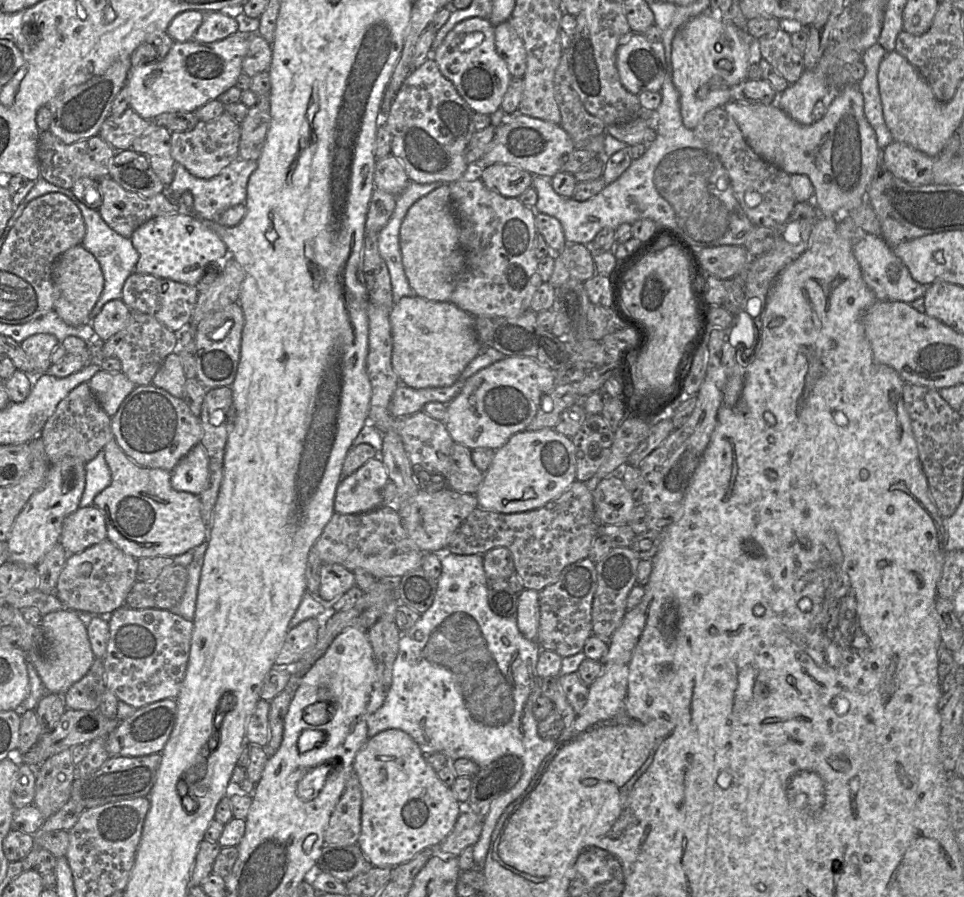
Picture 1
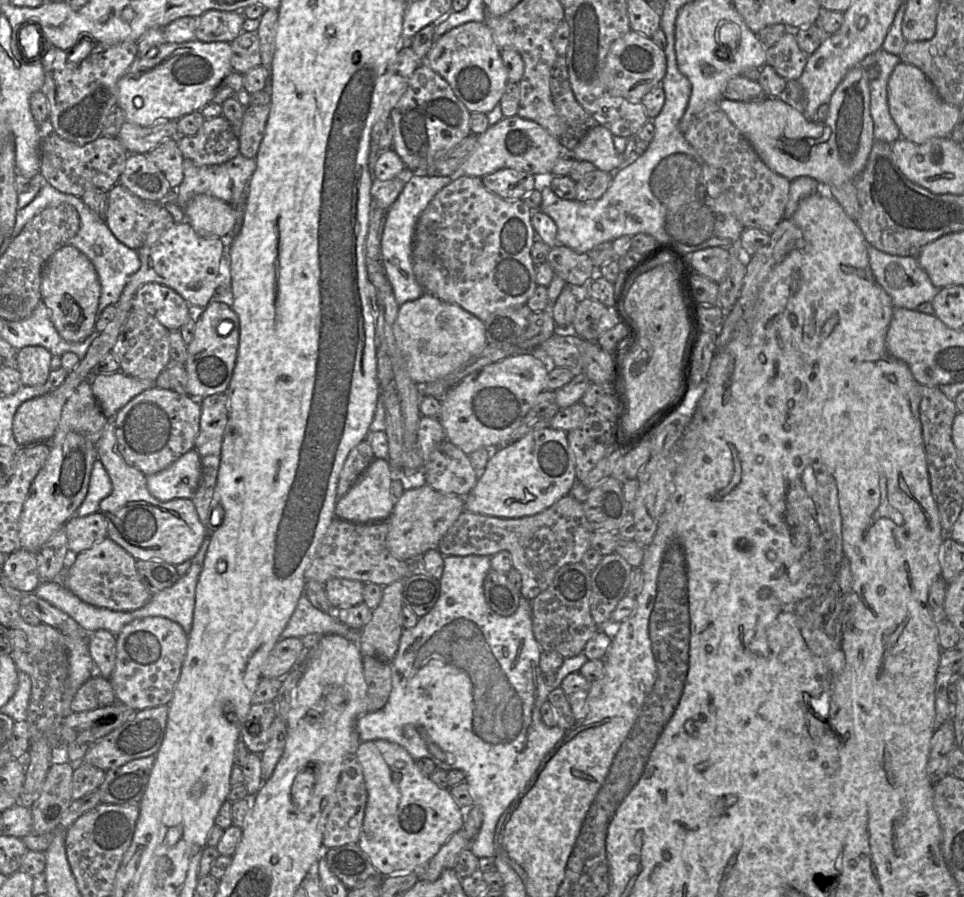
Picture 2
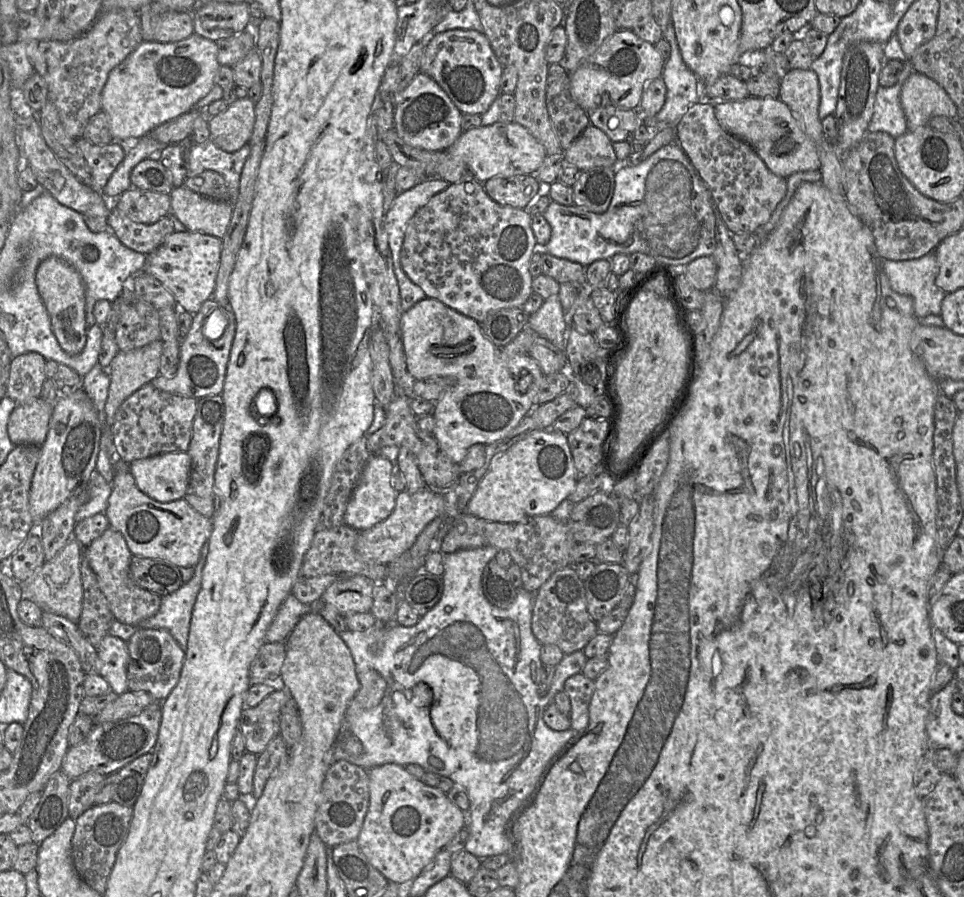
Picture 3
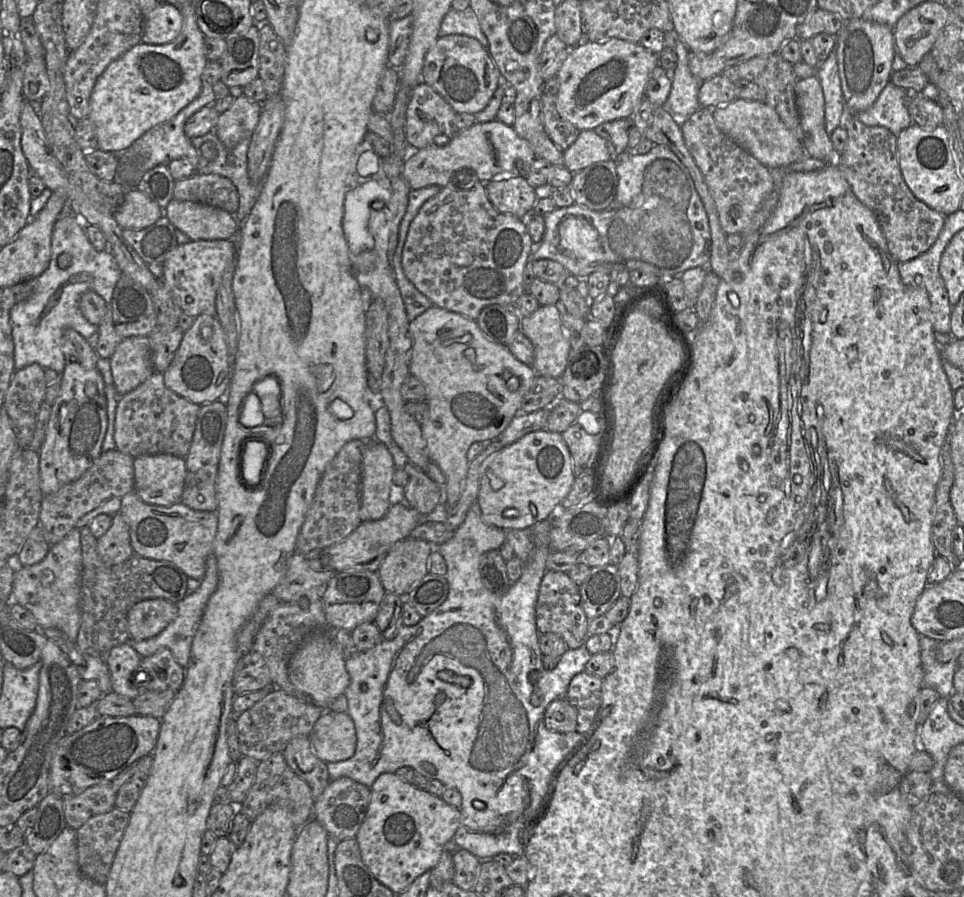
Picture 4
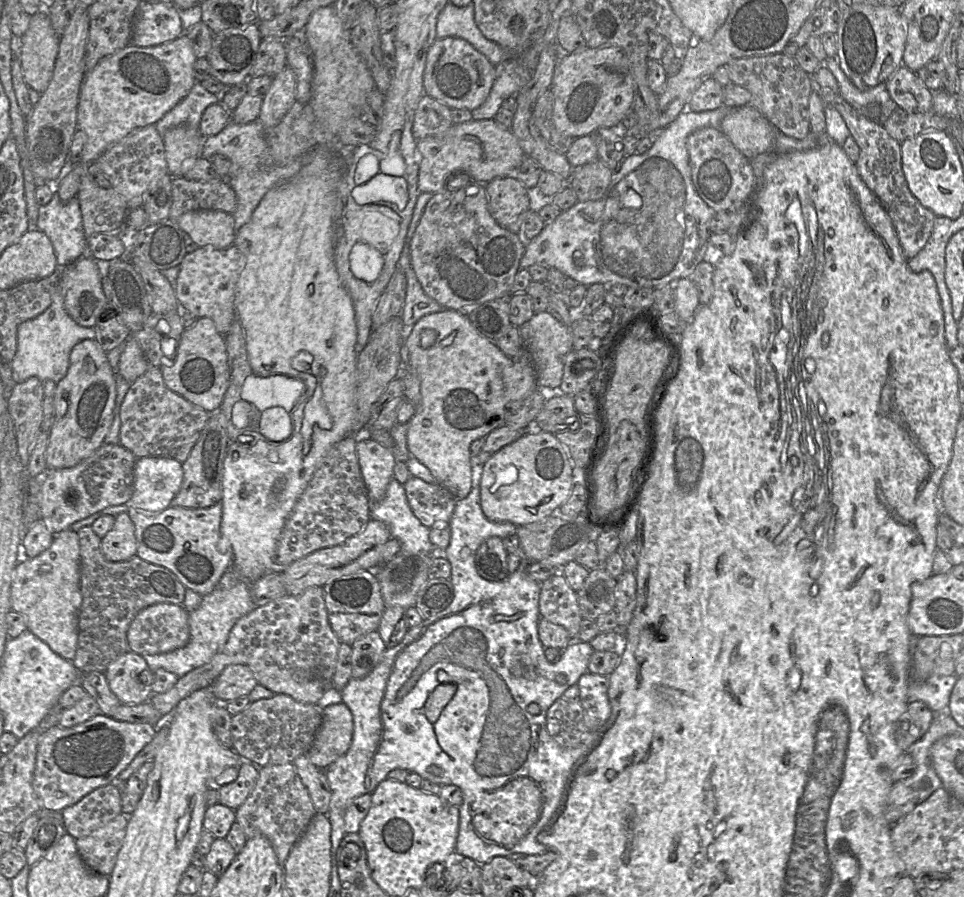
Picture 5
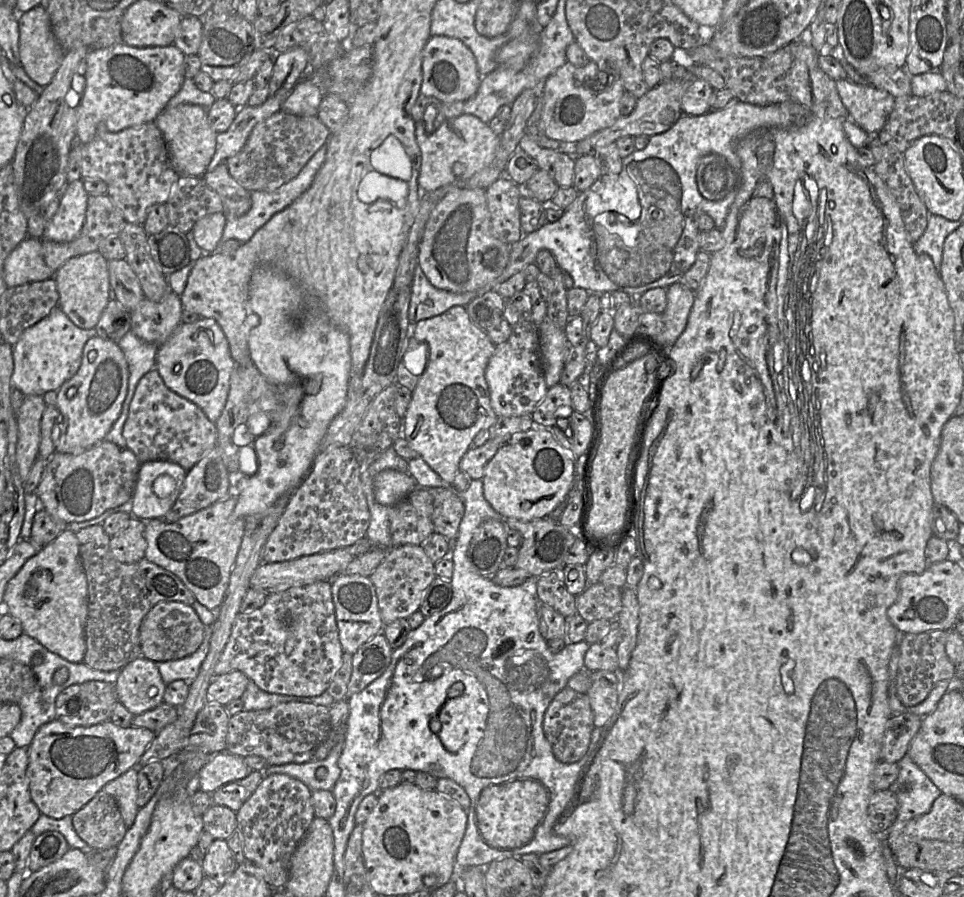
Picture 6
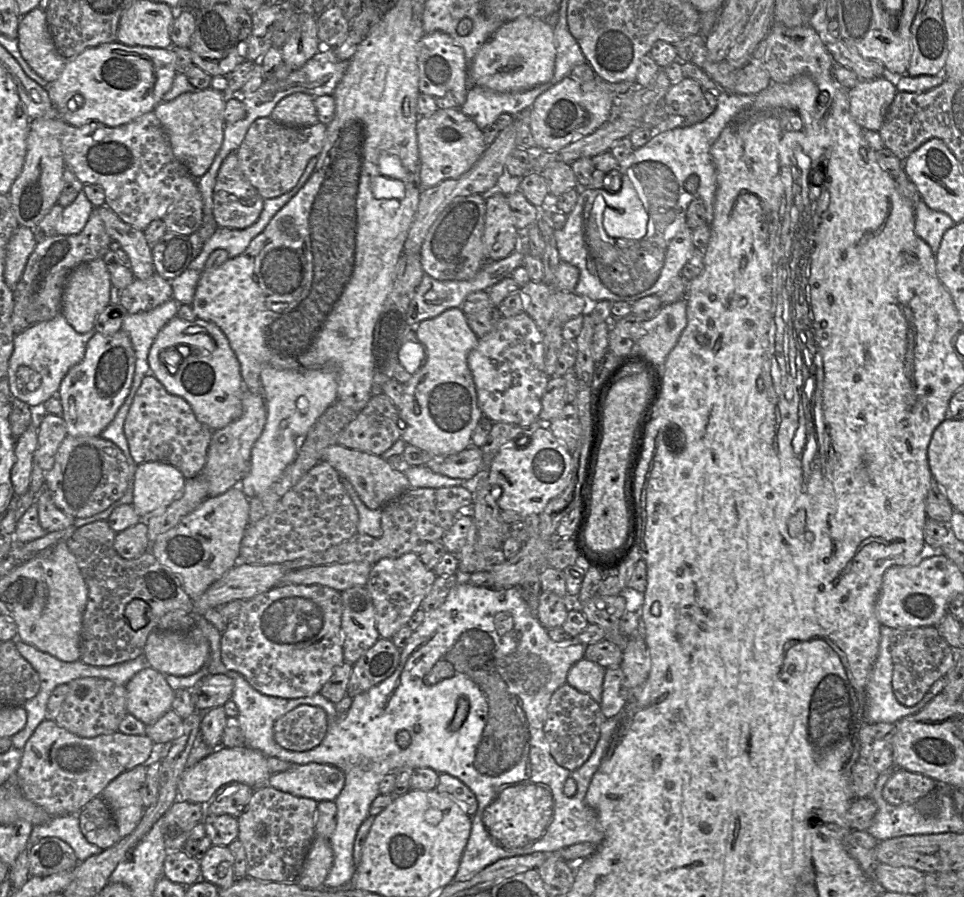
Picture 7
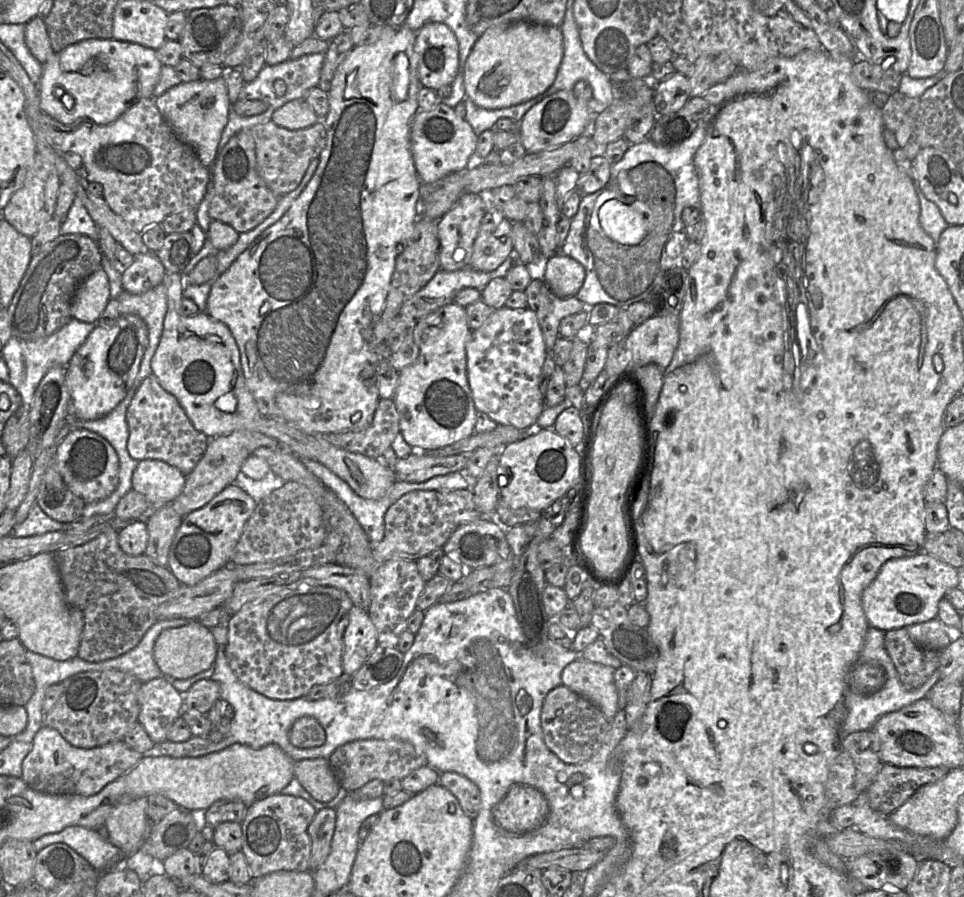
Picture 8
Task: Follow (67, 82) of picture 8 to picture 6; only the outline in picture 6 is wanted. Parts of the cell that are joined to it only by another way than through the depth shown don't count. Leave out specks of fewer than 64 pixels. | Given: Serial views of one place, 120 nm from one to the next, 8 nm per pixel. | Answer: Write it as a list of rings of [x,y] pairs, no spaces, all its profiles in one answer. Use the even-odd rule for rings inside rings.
[[[120,43],[108,48],[90,49],[85,58],[84,88],[77,111],[78,143],[91,142],[97,133],[116,133],[125,128],[155,122],[169,100],[181,89],[185,54],[174,44],[166,47],[132,47]]]

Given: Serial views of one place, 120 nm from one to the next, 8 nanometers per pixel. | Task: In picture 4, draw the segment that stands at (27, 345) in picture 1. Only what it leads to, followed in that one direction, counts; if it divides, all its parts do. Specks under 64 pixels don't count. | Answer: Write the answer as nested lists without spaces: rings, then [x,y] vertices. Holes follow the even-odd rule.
[[[38,363],[14,372],[3,408],[15,429],[35,428],[47,387],[45,368]]]

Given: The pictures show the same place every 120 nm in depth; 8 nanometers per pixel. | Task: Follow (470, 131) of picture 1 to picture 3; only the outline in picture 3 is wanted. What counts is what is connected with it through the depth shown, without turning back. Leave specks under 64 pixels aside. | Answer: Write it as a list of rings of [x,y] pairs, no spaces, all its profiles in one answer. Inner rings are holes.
[[[419,72],[399,95],[393,95],[393,101],[394,129],[399,138],[410,147],[445,151],[463,133],[462,113],[440,85],[427,74]]]

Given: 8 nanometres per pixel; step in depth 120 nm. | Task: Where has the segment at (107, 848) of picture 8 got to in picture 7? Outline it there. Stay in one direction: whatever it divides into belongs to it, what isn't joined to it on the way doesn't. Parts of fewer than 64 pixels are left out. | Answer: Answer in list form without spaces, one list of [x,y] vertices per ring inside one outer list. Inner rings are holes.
[[[77,815],[52,817],[47,823],[34,826],[29,838],[29,845],[33,846],[47,837],[59,838],[66,842],[74,850],[80,862],[103,851],[98,846],[89,843],[84,837]]]

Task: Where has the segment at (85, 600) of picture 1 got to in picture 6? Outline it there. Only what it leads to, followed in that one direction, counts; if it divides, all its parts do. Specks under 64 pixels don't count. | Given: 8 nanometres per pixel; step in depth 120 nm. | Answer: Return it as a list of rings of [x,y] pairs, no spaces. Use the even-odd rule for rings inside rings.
[[[130,514],[130,521],[126,528],[122,529],[110,539],[110,551],[113,557],[121,563],[131,564],[140,561],[145,557],[147,541],[145,538],[145,523]],[[159,602],[143,618],[140,631],[142,656],[156,663],[186,657],[203,642],[205,625],[192,606],[180,602]]]

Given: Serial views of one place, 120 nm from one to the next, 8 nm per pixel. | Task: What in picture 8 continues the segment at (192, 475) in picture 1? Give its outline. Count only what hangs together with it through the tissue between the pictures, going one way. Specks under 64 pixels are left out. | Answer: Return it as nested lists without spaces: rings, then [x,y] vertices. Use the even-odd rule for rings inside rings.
[[[162,459],[140,461],[132,477],[132,489],[143,494],[152,508],[171,503],[183,491],[187,475]]]

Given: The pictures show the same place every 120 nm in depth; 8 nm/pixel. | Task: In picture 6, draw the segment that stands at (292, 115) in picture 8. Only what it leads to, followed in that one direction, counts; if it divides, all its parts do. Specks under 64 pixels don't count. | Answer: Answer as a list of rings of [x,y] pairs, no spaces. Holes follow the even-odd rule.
[[[302,78],[282,104],[281,110],[302,117],[317,116],[324,95],[322,88],[310,78]]]

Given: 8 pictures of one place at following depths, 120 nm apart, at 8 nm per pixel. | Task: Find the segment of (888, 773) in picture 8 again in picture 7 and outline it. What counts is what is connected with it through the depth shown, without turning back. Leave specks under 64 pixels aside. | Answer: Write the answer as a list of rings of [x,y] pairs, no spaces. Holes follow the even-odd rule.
[[[900,768],[896,769],[885,783],[882,796],[886,802],[892,805],[915,803],[938,789],[940,784],[943,783],[937,782],[929,776]]]

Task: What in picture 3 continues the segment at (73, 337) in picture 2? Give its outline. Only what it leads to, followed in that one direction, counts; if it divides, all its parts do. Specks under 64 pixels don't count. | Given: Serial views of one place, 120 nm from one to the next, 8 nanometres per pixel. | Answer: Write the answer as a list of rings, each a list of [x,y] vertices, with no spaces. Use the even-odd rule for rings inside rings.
[[[50,256],[39,265],[36,284],[59,345],[69,355],[81,353],[86,344],[88,328],[85,317],[85,290],[79,273],[63,259]]]

